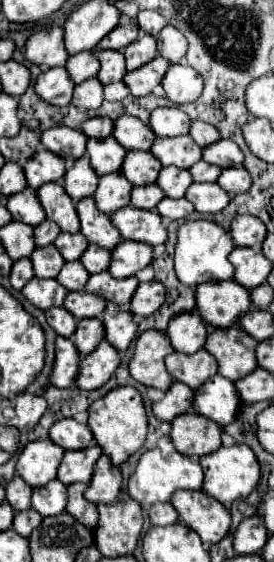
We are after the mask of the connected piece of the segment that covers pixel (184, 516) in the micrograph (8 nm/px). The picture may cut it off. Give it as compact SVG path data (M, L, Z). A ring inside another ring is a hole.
M178 491L172 505L176 507L180 521L186 527L192 527L204 543L218 543L230 531L230 511L216 499L210 499L204 491Z

